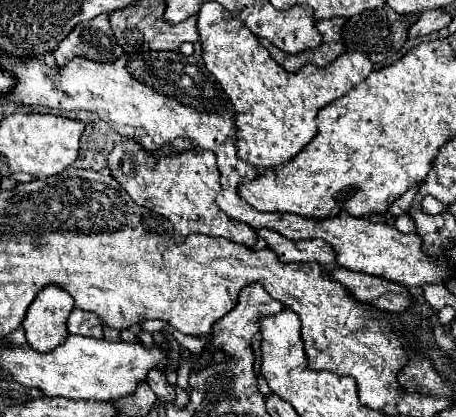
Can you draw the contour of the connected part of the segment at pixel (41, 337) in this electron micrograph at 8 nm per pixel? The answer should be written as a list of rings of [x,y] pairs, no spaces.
[[[56,284],[44,286],[30,304],[30,310],[22,322],[28,346],[42,354],[60,346],[68,336],[66,320],[72,310],[74,300],[66,290]]]

